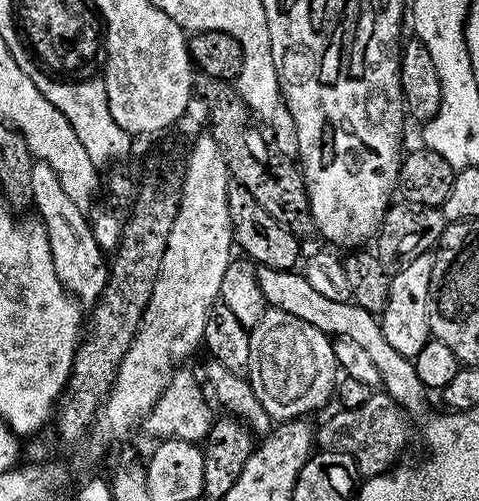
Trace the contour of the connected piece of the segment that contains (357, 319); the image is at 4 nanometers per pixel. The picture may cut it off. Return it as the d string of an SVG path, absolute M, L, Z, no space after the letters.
M258 267L256 274L259 290L263 290L263 298L268 307L278 308L287 314L295 314L295 318L311 322L311 326L323 330L330 338L347 338L358 346L363 346L363 350L367 350L371 362L375 362L379 370L380 387L383 391L406 413L412 414L420 410L421 399L427 396L427 390L423 382L419 382L419 374L415 374L412 359L399 354L399 350L395 350L387 343L387 338L383 338L381 321L374 313L363 310L352 302L331 302L331 298L318 294L311 287L311 282L307 282L305 275L297 270L280 272L274 268Z

